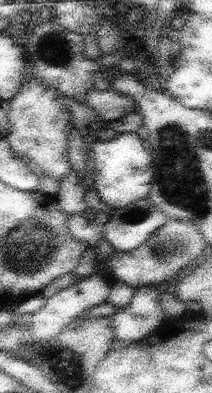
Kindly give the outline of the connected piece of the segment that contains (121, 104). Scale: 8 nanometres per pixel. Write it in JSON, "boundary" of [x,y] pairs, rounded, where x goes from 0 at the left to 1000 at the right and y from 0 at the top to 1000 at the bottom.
{"boundary":[[[439,221],[415,229],[401,267],[439,275],[491,308],[524,310],[632,285],[651,260],[632,244],[566,237],[533,224],[458,229]]]}

